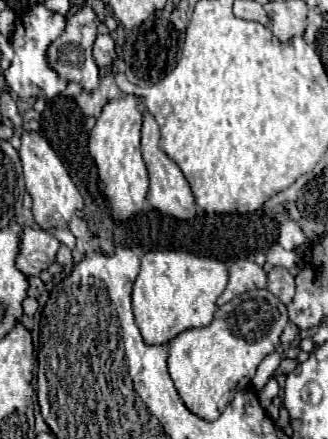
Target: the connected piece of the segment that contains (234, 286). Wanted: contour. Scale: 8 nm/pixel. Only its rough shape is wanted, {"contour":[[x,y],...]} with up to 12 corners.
{"contour":[[235,261],[219,295],[223,305],[249,289],[267,287],[267,275],[255,261]]}

